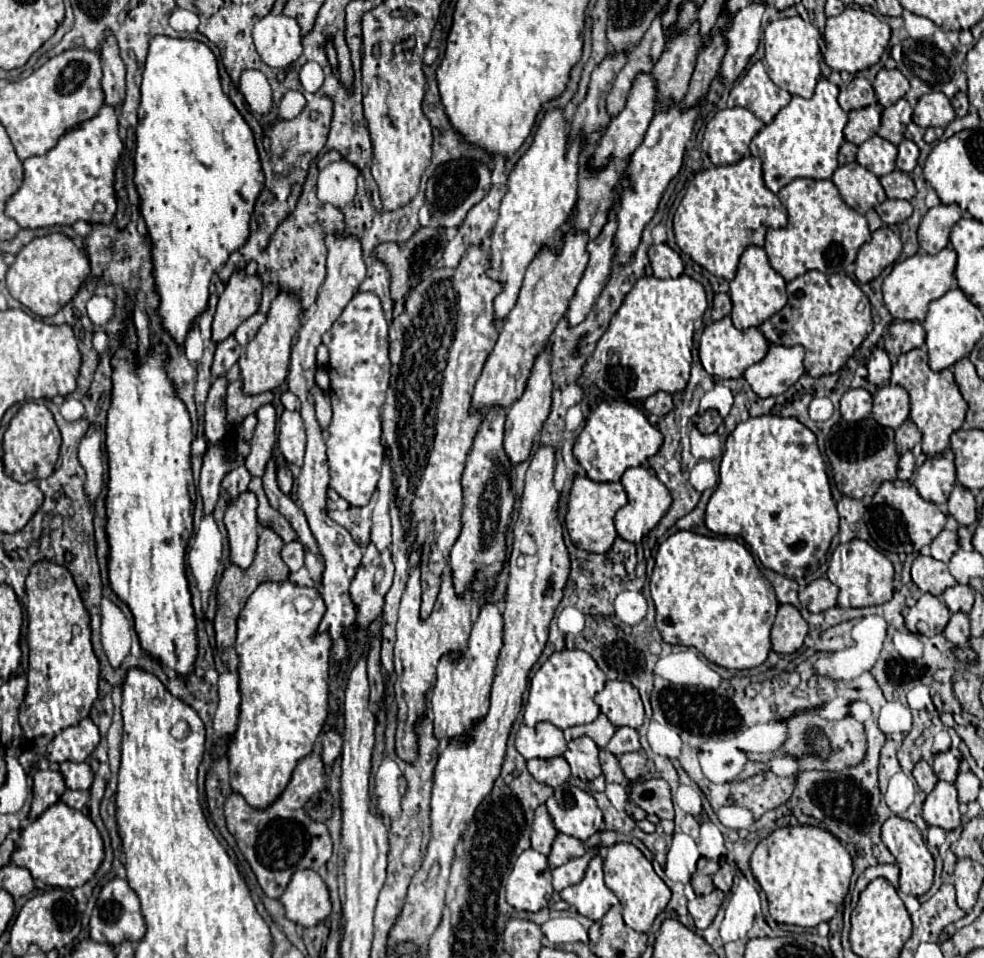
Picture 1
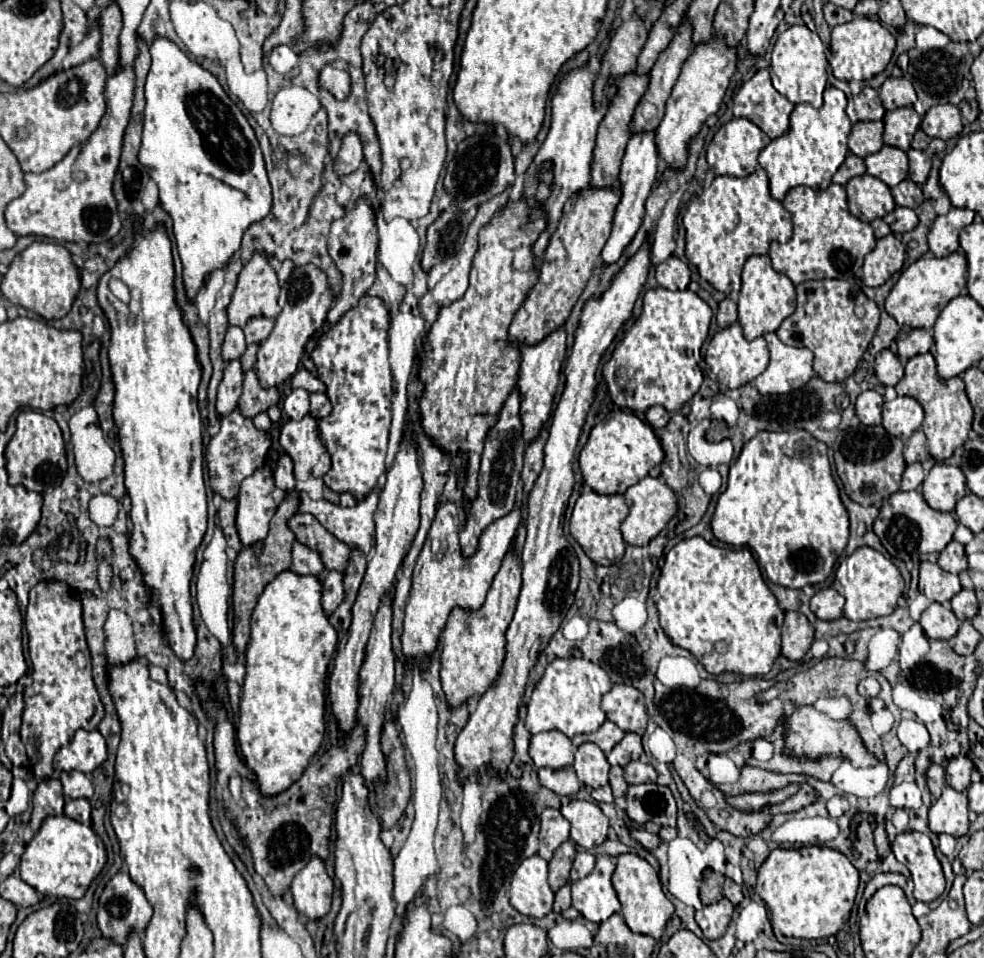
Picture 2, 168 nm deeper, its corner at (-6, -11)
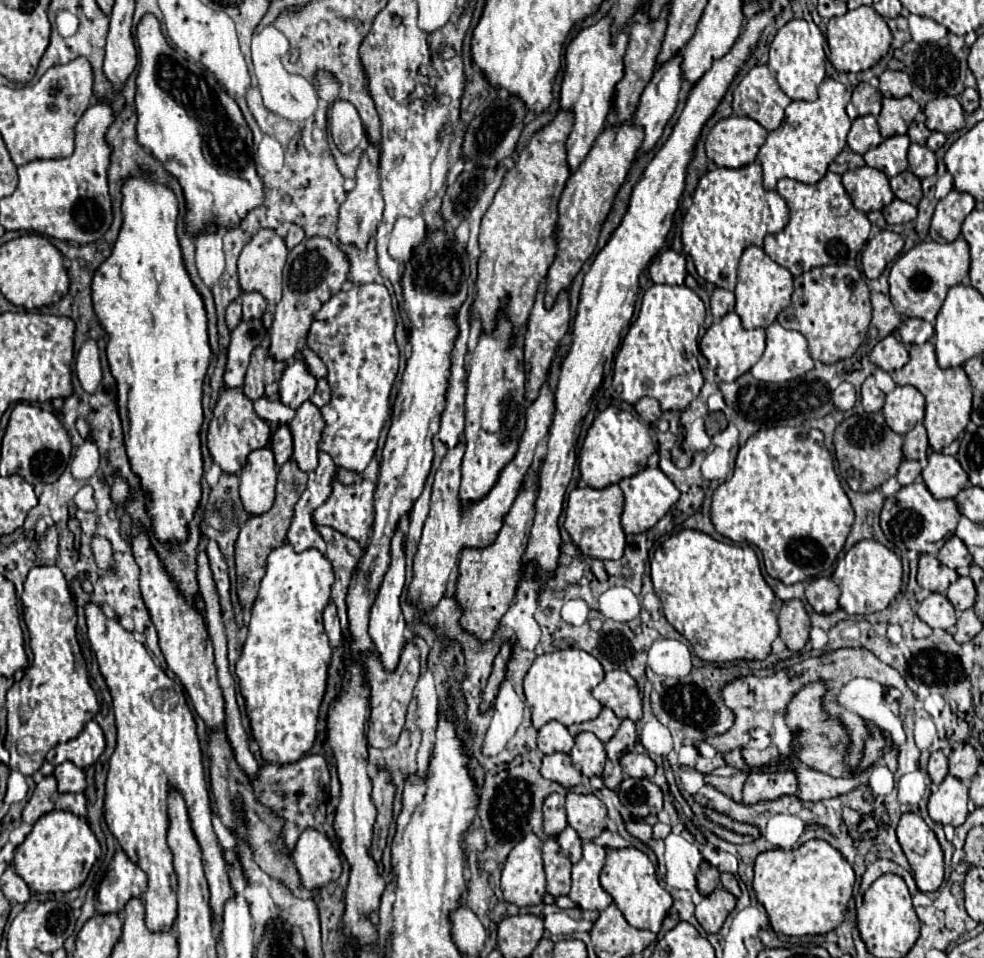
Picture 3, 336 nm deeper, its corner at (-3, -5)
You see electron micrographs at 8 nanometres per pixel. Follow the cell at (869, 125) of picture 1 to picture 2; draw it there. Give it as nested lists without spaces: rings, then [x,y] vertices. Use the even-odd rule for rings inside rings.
[[[865,121],[855,123],[849,135],[849,149],[865,159],[867,155],[877,153],[883,147],[883,123],[881,121]]]

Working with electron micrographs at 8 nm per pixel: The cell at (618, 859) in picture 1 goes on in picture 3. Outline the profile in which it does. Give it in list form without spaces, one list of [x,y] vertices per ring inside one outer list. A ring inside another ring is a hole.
[[[626,847],[626,849],[614,849],[606,857],[606,865],[600,875],[602,887],[612,895],[614,905],[624,913],[626,921],[636,927],[636,929],[648,929],[658,933],[662,927],[662,921],[666,919],[670,907],[672,907],[672,897],[670,893],[660,887],[656,879],[656,871],[648,855],[638,851],[636,847]]]

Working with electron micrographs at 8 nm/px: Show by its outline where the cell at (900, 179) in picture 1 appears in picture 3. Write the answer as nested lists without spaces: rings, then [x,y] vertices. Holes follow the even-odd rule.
[[[904,171],[896,177],[890,179],[892,191],[898,199],[908,201],[912,205],[918,205],[918,201],[922,199],[922,189],[920,189],[920,179],[912,173],[912,171]]]

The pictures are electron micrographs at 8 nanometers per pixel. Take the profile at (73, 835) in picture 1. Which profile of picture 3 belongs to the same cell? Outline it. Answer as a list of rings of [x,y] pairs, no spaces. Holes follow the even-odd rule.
[[[52,811],[40,817],[24,843],[16,847],[14,869],[32,893],[66,893],[86,881],[98,857],[100,843],[84,819],[68,811]]]

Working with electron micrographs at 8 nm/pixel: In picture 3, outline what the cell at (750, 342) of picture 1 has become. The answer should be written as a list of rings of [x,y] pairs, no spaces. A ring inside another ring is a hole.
[[[732,311],[728,315],[724,315],[722,321],[714,323],[706,331],[706,335],[700,341],[700,349],[702,349],[702,355],[710,361],[710,365],[714,365],[716,375],[722,381],[732,383],[734,379],[738,379],[740,375],[750,371],[750,367],[762,357],[762,353],[764,353],[764,337],[766,337],[764,329],[754,329],[754,331],[744,329],[740,325],[740,317]]]

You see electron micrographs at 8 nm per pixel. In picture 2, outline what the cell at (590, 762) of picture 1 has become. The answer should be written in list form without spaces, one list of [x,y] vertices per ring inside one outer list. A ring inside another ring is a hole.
[[[595,743],[579,745],[573,767],[583,785],[597,789],[597,787],[603,787],[609,783],[609,779],[607,779],[609,763],[605,759],[605,753]]]

